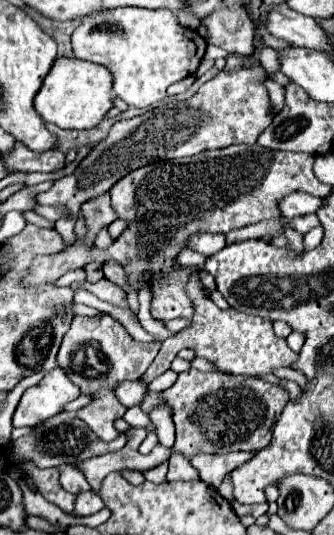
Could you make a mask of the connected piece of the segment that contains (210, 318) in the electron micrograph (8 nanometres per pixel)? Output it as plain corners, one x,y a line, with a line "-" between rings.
199,272
189,274
189,280
185,284
185,292
193,302
193,318
187,328
177,332
175,336
163,340
159,354
155,356
151,368
139,378
141,384
149,384
153,378
169,370
171,362
175,359
177,352
183,348
195,350
197,358
205,358
213,362
219,372
225,374
245,374
245,376
263,376
273,374
277,368
291,368
297,362
297,354
287,346
285,338
277,338
273,332
273,326
269,320
263,320
259,316
241,314
235,308
228,308
226,312
219,310
207,292
203,292
203,286
199,284

